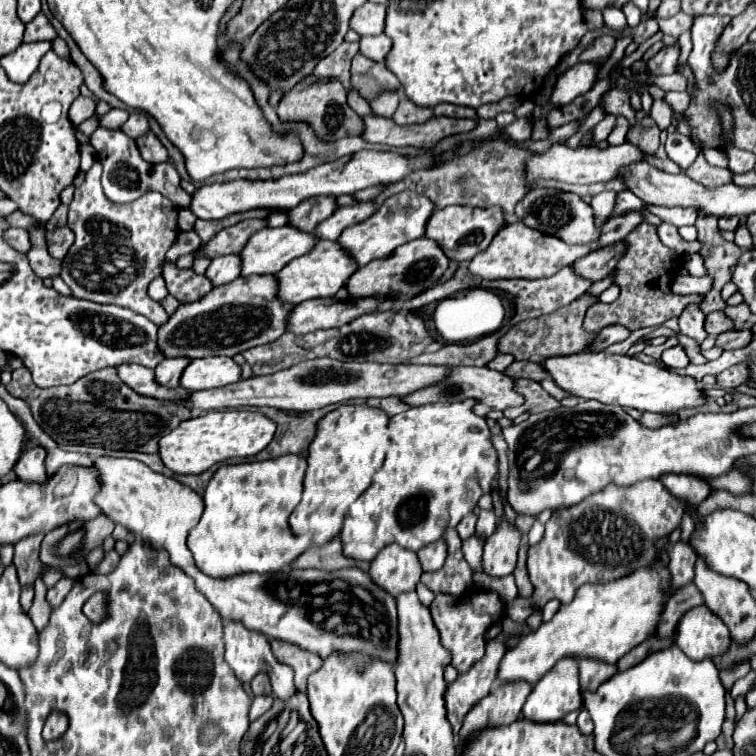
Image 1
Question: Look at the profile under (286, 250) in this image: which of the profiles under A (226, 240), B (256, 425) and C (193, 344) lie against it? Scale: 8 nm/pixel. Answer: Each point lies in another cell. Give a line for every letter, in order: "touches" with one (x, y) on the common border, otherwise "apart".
A: touches (251, 236)
B: apart
C: touches (257, 273)

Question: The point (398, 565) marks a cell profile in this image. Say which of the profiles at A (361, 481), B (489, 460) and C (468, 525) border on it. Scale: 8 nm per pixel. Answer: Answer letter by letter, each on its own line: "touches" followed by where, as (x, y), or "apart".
A: apart
B: touches (396, 544)
C: apart

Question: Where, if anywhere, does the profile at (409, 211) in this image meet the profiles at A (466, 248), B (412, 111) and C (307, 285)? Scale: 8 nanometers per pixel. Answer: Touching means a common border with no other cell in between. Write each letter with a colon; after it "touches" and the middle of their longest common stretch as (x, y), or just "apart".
A: touches (426, 222)
B: apart
C: touches (346, 253)

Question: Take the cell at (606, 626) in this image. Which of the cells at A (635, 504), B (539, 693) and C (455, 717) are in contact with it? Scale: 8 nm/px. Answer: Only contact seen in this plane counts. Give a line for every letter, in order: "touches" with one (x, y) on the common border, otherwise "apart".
A: touches (611, 580)
B: touches (553, 666)
C: touches (498, 666)

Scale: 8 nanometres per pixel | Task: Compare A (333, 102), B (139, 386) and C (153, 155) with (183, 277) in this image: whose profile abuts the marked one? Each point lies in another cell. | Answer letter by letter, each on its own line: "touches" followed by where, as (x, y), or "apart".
A: apart
B: apart
C: apart

